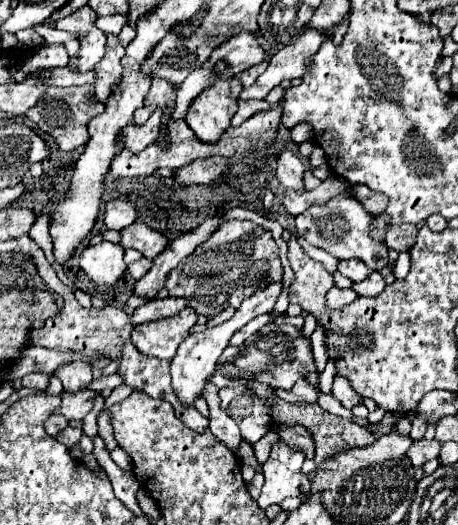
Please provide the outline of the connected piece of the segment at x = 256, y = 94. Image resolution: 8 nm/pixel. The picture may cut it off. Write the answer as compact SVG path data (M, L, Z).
M307 28L295 42L283 46L269 62L267 70L255 80L253 86L243 88L239 100L263 100L267 92L281 84L281 80L301 78L309 64L309 58L325 42L327 34Z

